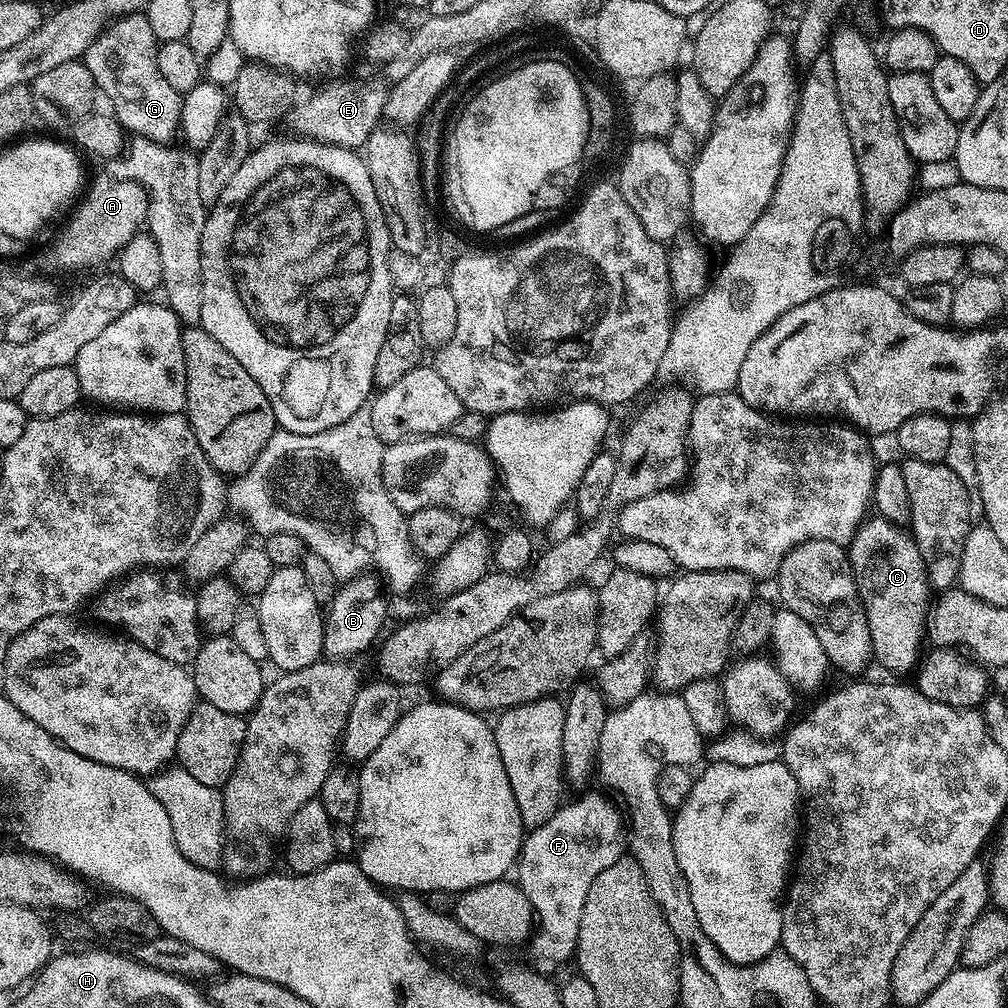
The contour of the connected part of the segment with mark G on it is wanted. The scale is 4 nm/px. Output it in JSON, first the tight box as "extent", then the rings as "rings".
{"extent":[82,14,181,142],"rings":[[[127,14],[113,19],[104,28],[100,36],[85,50],[82,63],[88,67],[90,74],[94,74],[97,89],[112,103],[110,112],[115,116],[125,133],[132,136],[145,136],[151,140],[161,142],[171,141],[180,130],[180,102],[181,93],[175,92],[172,87],[162,79],[158,71],[158,58],[156,49],[158,41],[154,30],[150,30],[147,15]]]}

